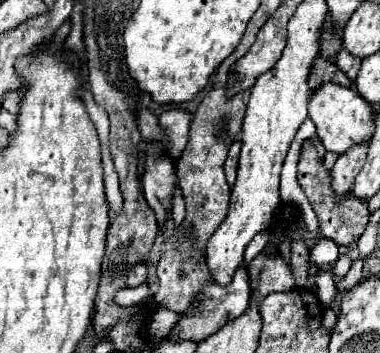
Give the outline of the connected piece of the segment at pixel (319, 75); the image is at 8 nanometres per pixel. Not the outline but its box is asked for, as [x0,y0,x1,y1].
[308,57,352,93]

